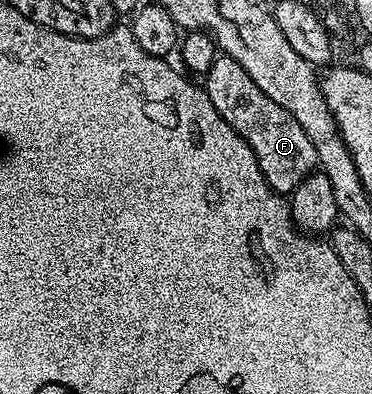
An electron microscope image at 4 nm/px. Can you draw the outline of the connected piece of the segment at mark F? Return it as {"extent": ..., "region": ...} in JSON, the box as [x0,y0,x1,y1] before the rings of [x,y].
{"extent":[205,54,319,193],"region":[[[216,54],[213,65],[205,76],[205,90],[209,101],[213,101],[213,109],[225,117],[225,121],[245,140],[249,149],[257,157],[257,165],[265,177],[265,181],[273,190],[289,193],[303,178],[319,166],[317,149],[313,149],[313,141],[297,125],[297,117],[293,117],[277,101],[265,97],[253,77],[233,61],[233,57]]]}

